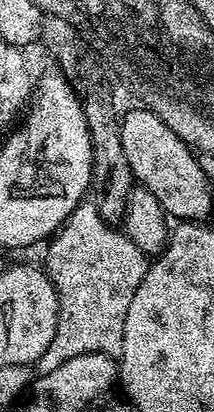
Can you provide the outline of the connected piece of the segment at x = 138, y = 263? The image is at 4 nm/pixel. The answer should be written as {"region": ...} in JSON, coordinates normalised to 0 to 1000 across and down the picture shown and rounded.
{"region":[[[425,488],[369,495],[369,505],[313,529],[215,600],[210,655],[276,723],[276,777],[266,808],[248,808],[229,847],[210,847],[210,857],[192,857],[192,867],[154,886],[159,898],[182,910],[248,905],[248,896],[266,896],[266,886],[304,886],[322,867],[379,867],[397,857],[472,857],[523,867],[570,862],[584,760],[603,760],[603,731],[621,731],[621,711],[640,711],[640,692],[659,692],[678,672],[696,646],[692,621],[640,604],[640,595],[621,595],[612,578],[551,549],[495,541]]]}

